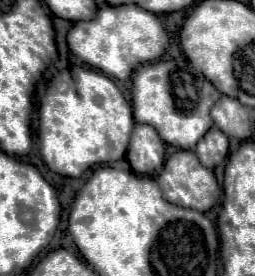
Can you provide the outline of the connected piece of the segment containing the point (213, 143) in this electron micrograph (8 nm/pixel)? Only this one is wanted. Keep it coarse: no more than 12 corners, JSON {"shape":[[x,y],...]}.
{"shape":[[219,128],[199,140],[195,154],[205,168],[227,158],[229,140]]}

